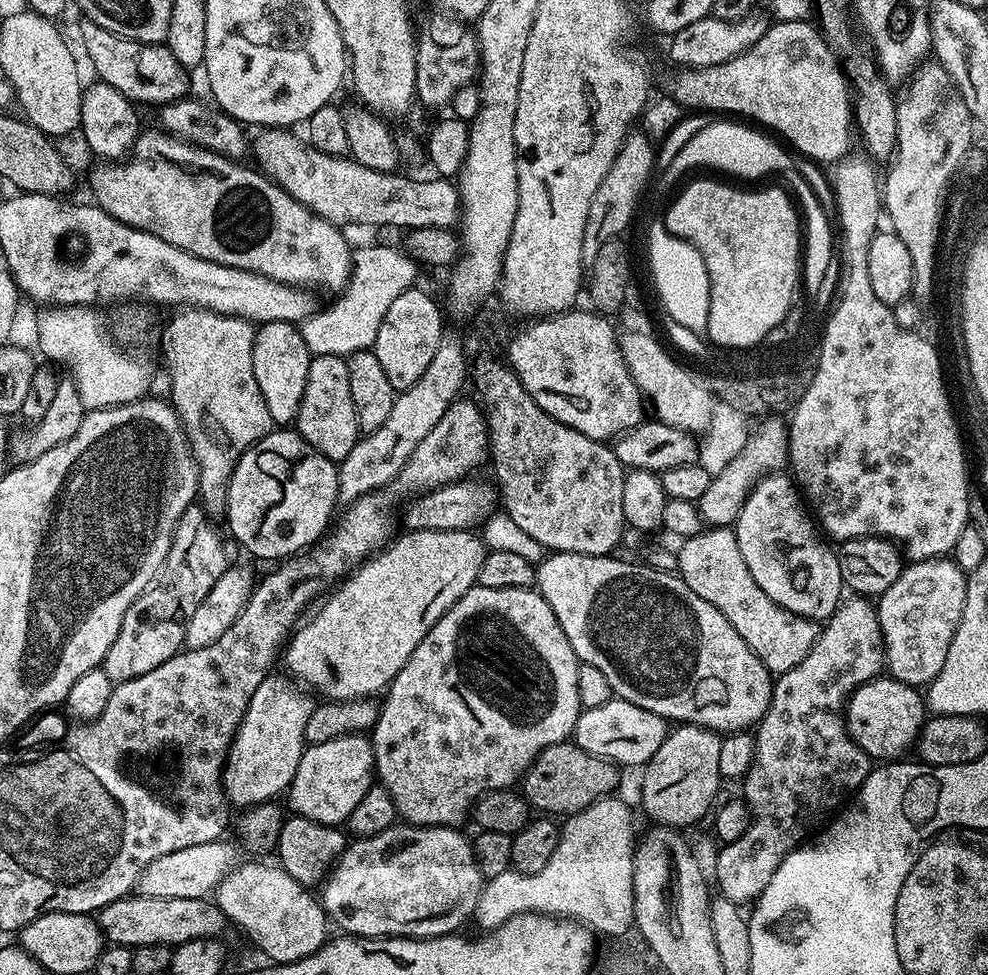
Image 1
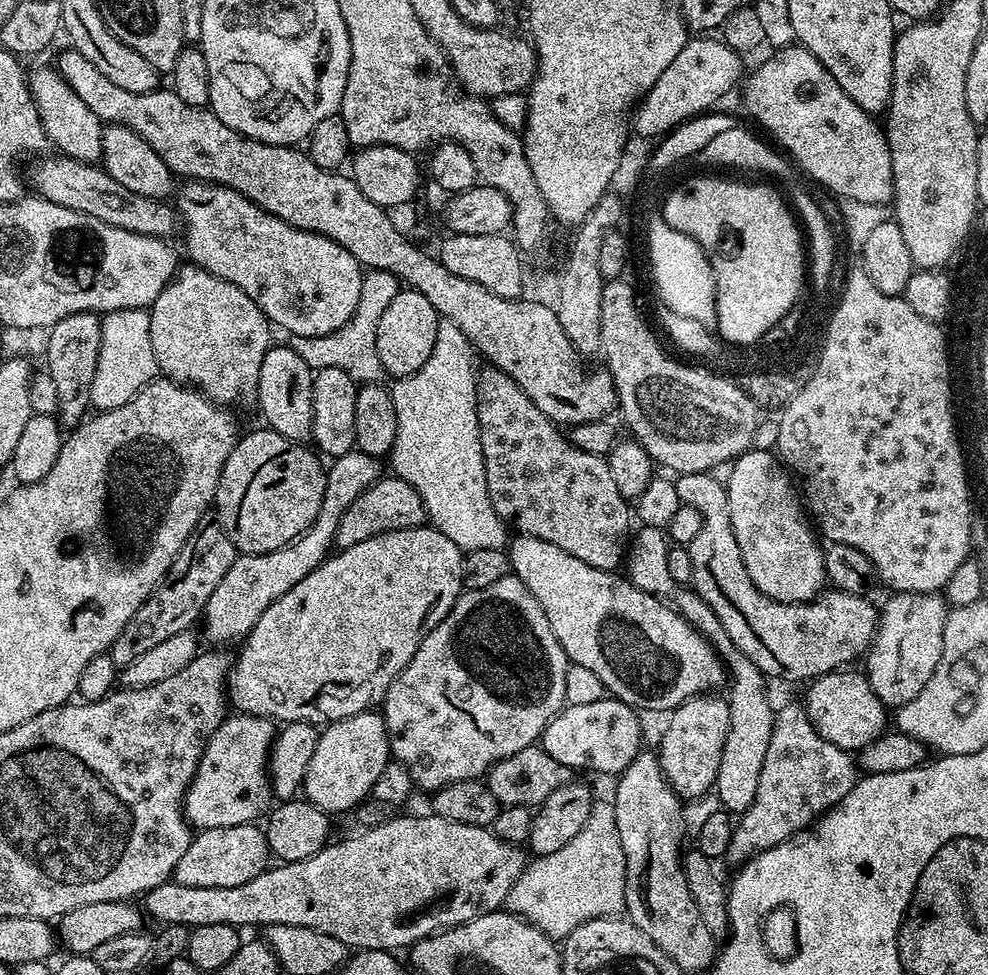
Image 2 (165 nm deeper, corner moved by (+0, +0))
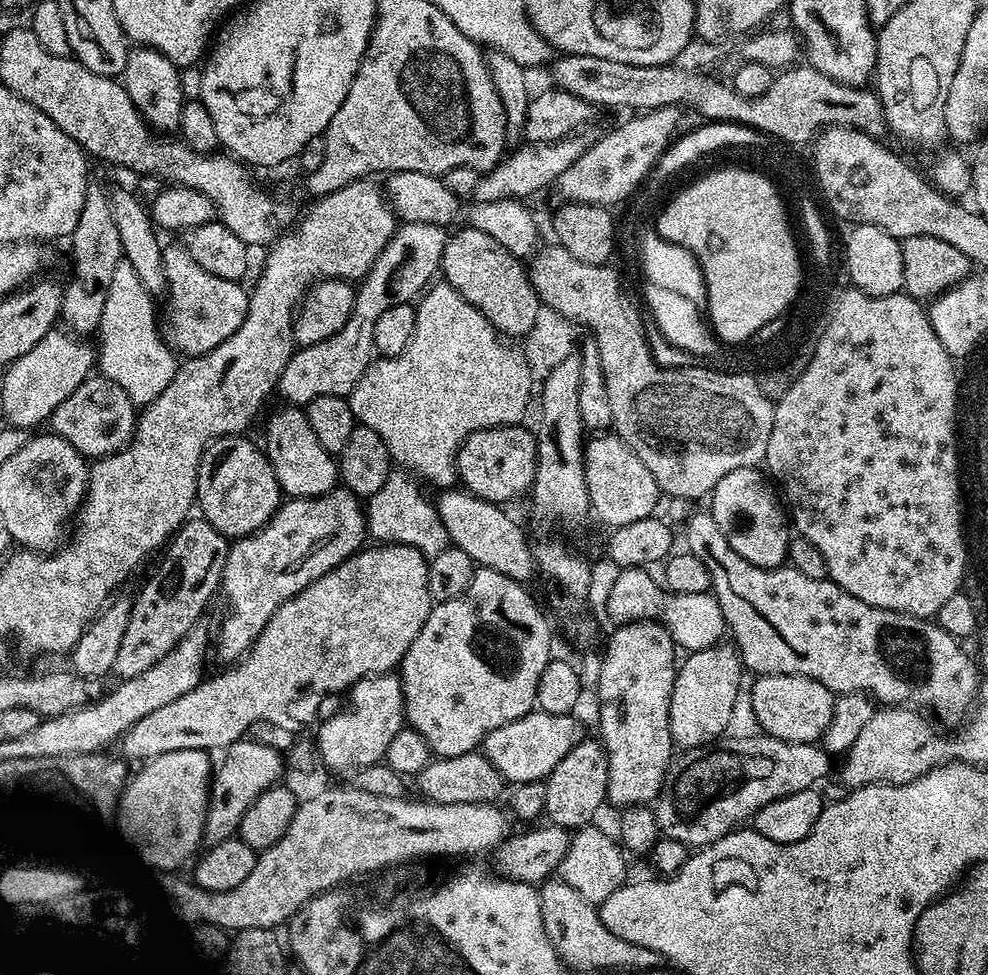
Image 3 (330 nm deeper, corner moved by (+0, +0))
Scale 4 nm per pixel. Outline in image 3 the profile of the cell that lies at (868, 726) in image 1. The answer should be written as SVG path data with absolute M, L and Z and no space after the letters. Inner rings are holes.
M762 676L755 677L756 685L752 688L752 712L767 735L779 740L789 740L791 744L810 744L823 737L836 714L837 693L827 688L821 680L809 676Z

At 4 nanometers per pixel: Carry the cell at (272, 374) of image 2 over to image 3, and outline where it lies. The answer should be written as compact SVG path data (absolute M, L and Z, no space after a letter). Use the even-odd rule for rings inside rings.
M300 406L276 408L268 416L264 440L269 460L276 465L277 476L283 489L291 497L314 497L328 492L337 485L338 464L333 453L327 452L318 442L308 421L307 411Z

